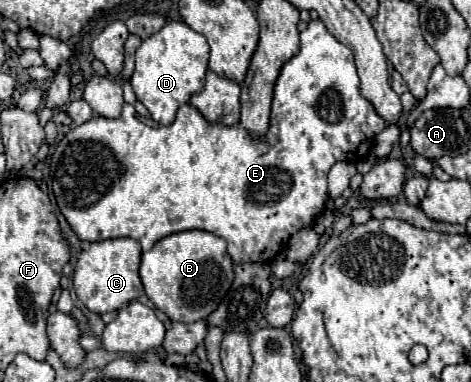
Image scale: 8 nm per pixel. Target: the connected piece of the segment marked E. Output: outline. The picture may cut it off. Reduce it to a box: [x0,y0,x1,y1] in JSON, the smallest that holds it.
[49,19,387,265]

